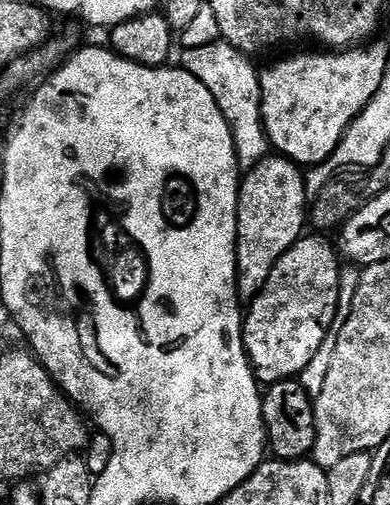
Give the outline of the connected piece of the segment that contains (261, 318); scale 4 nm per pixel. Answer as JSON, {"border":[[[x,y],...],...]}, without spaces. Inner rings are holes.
{"border":[[[304,236],[304,237],[300,238],[298,242],[295,242],[293,244],[293,248],[289,248],[289,252],[285,252],[285,256],[281,256],[281,260],[277,260],[277,264],[273,268],[273,272],[269,276],[269,280],[267,281],[267,283],[265,283],[263,285],[262,292],[260,292],[259,294],[256,294],[254,298],[250,299],[249,309],[246,311],[246,314],[245,314],[245,317],[243,320],[243,337],[242,337],[242,340],[243,340],[243,346],[247,350],[247,361],[249,363],[250,369],[255,371],[255,377],[256,377],[256,379],[258,379],[258,381],[260,383],[270,384],[272,382],[285,382],[285,381],[294,379],[296,376],[299,376],[302,373],[302,371],[307,368],[308,364],[310,364],[310,361],[313,360],[313,358],[315,356],[317,356],[317,352],[325,346],[325,343],[327,342],[327,340],[326,340],[327,333],[329,333],[330,330],[333,330],[333,327],[335,326],[335,314],[337,312],[337,308],[339,307],[339,276],[341,273],[341,265],[339,266],[340,255],[337,253],[337,250],[336,250],[337,255],[335,255],[334,248],[331,247],[330,244],[327,243],[325,239],[323,239],[326,237],[323,237],[323,236],[315,236],[315,237],[319,237],[319,238],[310,238],[310,236]]]}

